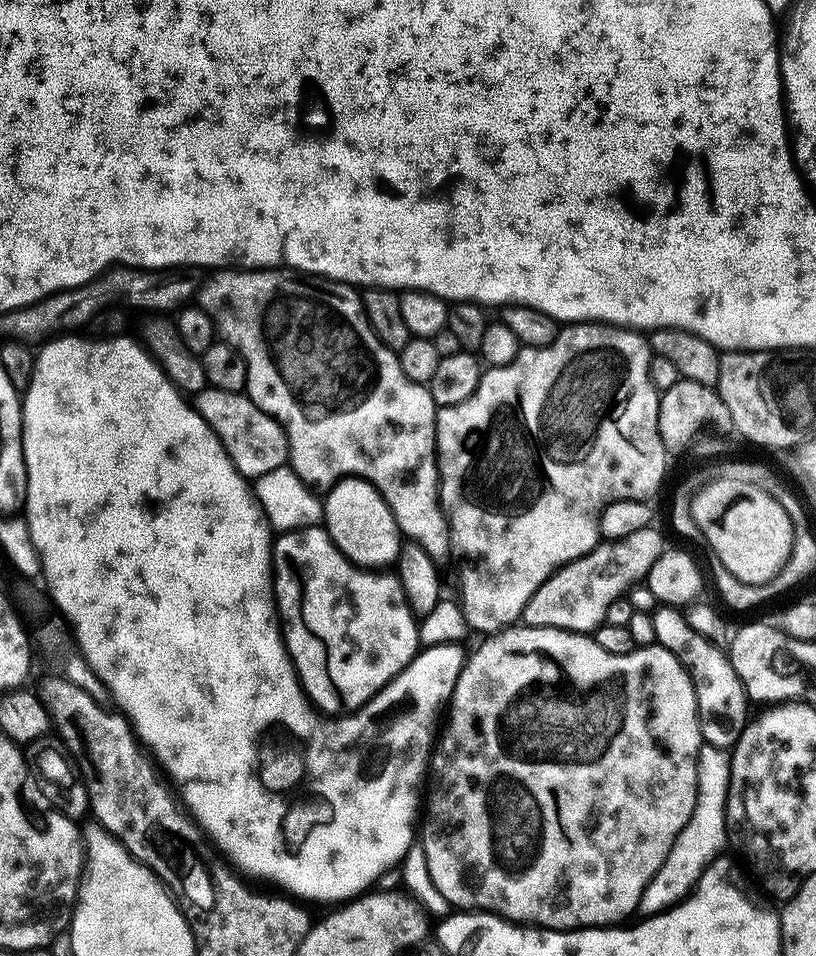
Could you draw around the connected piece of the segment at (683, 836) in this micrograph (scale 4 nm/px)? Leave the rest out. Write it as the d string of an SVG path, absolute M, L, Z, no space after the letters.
M701 743L696 759L694 814L690 814L690 822L682 826L670 854L666 854L666 862L662 862L658 874L654 874L642 894L639 911L644 912L645 917L654 916L657 912L667 912L673 904L685 899L700 881L704 871L725 851L724 844L726 848L729 843L726 806L731 773L732 758L729 749Z

